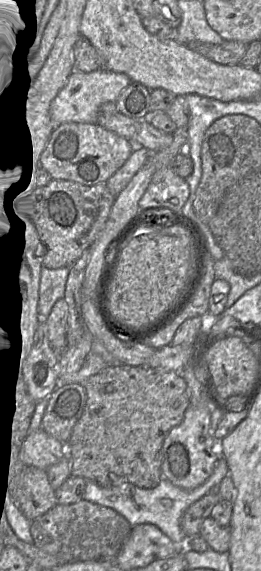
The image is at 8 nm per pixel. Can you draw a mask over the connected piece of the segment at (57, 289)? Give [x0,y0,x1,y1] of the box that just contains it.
[39,267,68,321]

